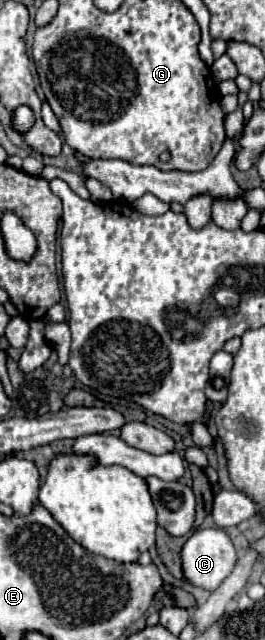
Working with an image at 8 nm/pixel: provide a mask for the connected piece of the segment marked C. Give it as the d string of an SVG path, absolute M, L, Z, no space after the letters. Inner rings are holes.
M210 528L210 530L196 530L188 542L182 548L182 568L184 568L184 576L190 584L204 588L204 590L216 590L222 580L234 570L238 560L236 548L230 540L230 536L222 530L222 528Z

